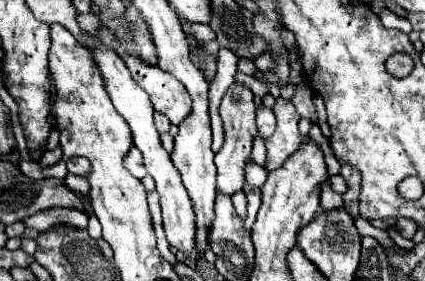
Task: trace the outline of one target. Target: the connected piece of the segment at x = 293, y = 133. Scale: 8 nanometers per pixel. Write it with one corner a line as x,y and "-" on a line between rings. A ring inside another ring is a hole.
277,98
275,106
273,106
273,112
277,116
277,128
275,128
273,136
269,136
265,140
265,146
267,146
265,168
269,172
283,166
283,162
291,154
295,154
303,144
303,136
297,130
297,122
301,120
301,116
295,110
293,102
285,100
285,98

